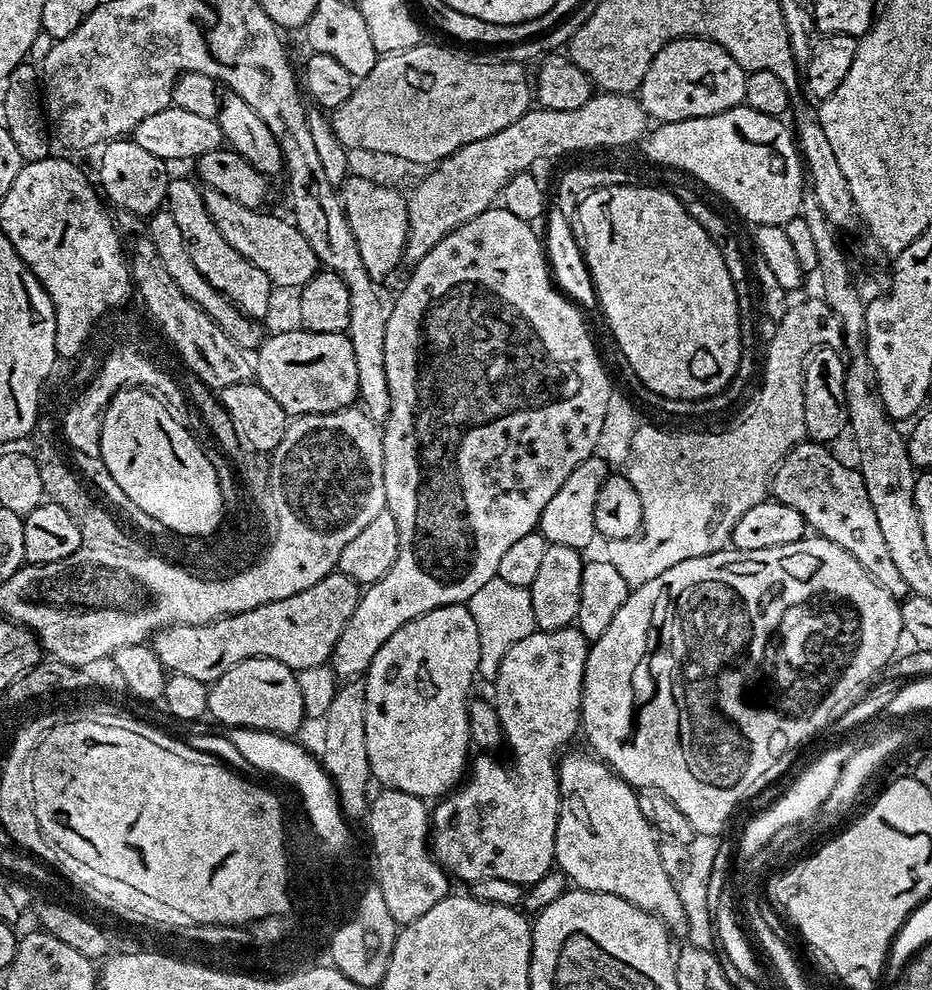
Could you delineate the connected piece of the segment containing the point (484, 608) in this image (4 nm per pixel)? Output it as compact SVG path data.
M495 576L478 594L468 599L468 609L474 618L474 626L478 626L478 646L480 647L479 679L495 681L502 658L514 642L522 642L529 634L537 631L534 622L534 602L532 593L522 586L514 586L511 582L502 582L500 576Z

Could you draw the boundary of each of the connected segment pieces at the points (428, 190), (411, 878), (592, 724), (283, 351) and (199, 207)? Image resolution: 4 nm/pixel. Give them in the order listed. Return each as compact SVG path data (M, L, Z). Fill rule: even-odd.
M600 92L599 94L594 94L586 102L586 106L578 106L578 110L550 110L549 108L539 106L533 107L526 114L522 114L522 118L518 118L518 122L510 122L510 126L506 126L506 130L498 130L498 134L490 134L490 138L482 138L478 142L470 142L466 146L462 146L454 155L447 156L445 160L435 165L429 171L432 172L429 176L424 176L417 182L416 189L410 192L408 196L408 241L404 247L404 260L409 265L417 264L439 240L446 238L446 234L450 234L458 226L470 222L470 218L482 214L487 208L493 207L497 203L498 197L501 195L504 187L506 187L508 180L522 171L531 169L533 167L531 164L536 164L539 160L556 160L559 156L570 155L571 152L588 152L591 148L624 148L627 144L639 145L649 131L649 128L650 117L644 111L639 99L635 95L625 94L623 92Z
M384 788L377 796L375 793L371 801L366 817L367 824L368 832L372 835L372 856L376 859L375 883L382 890L382 898L386 898L386 906L397 925L412 924L450 892L449 873L430 847L429 805L414 794L406 794L397 788Z
M808 534L805 535L803 540L790 542L790 546L770 546L766 550L738 550L737 548L728 546L719 552L711 552L710 555L703 556L702 558L690 558L686 562L678 562L678 566L670 566L670 570L658 574L658 578L650 578L650 582L635 585L635 587L629 591L626 602L622 606L622 610L618 610L618 614L614 614L614 622L610 622L610 626L606 626L606 634L602 634L602 638L591 641L588 657L586 658L586 670L584 671L584 697L582 698L582 706L580 707L582 736L588 739L589 746L587 745L587 747L591 749L599 759L603 760L621 780L624 780L627 784L631 784L632 787L637 790L655 790L663 794L666 798L670 798L670 802L674 802L674 806L678 806L678 810L682 810L682 814L686 814L686 818L690 818L690 826L694 826L694 830L697 834L701 837L712 836L715 832L720 832L727 826L728 819L731 818L732 811L736 808L736 803L749 791L748 796L749 793L760 784L758 783L759 780L762 779L791 748L796 748L799 744L806 743L807 740L815 734L816 730L818 731L824 728L822 718L826 718L830 710L838 710L839 707L850 702L853 697L857 695L855 692L858 691L876 671L880 672L892 663L896 655L899 634L903 630L904 627L902 626L900 604L898 601L890 594L886 594L886 590L882 590L882 586L878 586L878 582L874 582L874 578L870 578L870 574L866 574L864 567L861 566L849 552L842 550L842 546L838 546L834 542L830 542L821 536Z
M307 330L300 332L280 332L263 341L254 352L254 380L282 406L289 417L317 416L323 412L340 412L357 403L360 395L358 388L358 362L354 362L354 346L350 346L347 334L318 334Z
M169 179L166 210L174 214L174 222L182 234L194 266L198 266L198 274L202 274L202 278L206 278L210 286L228 297L245 316L261 318L260 316L267 314L268 307L272 304L274 285L270 278L266 278L266 274L262 274L262 270L258 270L258 266L254 266L254 262L242 258L242 254L238 254L238 250L234 250L234 246L230 246L230 242L226 242L222 234L218 234L218 226L214 226L206 210L201 185L195 179L192 180Z

